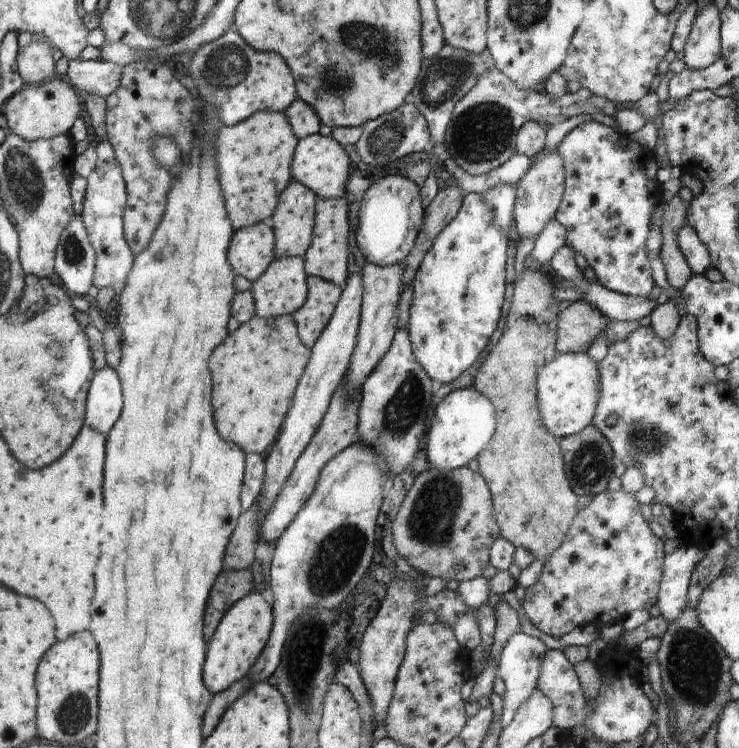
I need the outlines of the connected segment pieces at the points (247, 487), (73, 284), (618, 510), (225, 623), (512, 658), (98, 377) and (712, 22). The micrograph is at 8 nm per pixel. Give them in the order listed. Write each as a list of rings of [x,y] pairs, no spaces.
[[[245,453],[246,468],[244,472],[244,484],[240,493],[242,510],[248,510],[260,496],[262,482],[264,482],[265,456],[256,453]]]
[[[82,217],[70,218],[55,252],[55,277],[66,290],[85,297],[92,288],[96,255]]]
[[[622,489],[604,491],[593,496],[590,504],[580,510],[580,518],[572,522],[572,530],[568,529],[566,540],[544,563],[538,582],[525,588],[525,599],[521,603],[530,622],[538,630],[557,639],[576,626],[594,623],[596,618],[602,618],[604,622],[610,620],[613,624],[622,623],[632,610],[650,610],[656,604],[658,584],[660,576],[663,576],[662,560],[664,542],[658,540],[646,524],[634,494]]]
[[[252,590],[238,602],[222,618],[218,630],[208,644],[208,666],[204,666],[204,682],[208,682],[208,690],[212,694],[222,693],[246,676],[255,662],[262,656],[263,650],[270,640],[272,626],[272,608]]]
[[[522,630],[514,632],[508,639],[508,642],[504,644],[498,660],[497,672],[497,675],[504,680],[506,687],[502,714],[500,715],[501,729],[506,728],[514,720],[514,716],[518,712],[518,706],[522,704],[526,697],[532,694],[534,688],[537,688],[542,661],[547,649],[547,645],[542,640],[526,635]]]
[[[105,366],[91,380],[86,426],[106,436],[122,412],[122,386],[118,374]]]
[[[711,2],[698,10],[688,40],[684,45],[683,61],[694,70],[712,66],[722,56],[722,19],[719,7]]]

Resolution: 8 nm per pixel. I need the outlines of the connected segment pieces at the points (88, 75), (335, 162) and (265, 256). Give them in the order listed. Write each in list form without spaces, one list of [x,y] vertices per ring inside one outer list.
[[[70,59],[64,76],[81,93],[106,98],[122,84],[124,66],[106,60]]]
[[[320,133],[300,139],[296,146],[296,152],[294,152],[294,160],[292,160],[294,181],[311,187],[322,198],[344,198],[347,193],[348,174],[350,174],[348,156],[337,139],[320,135]]]
[[[262,222],[235,231],[228,258],[236,275],[253,283],[264,274],[275,256],[274,233]]]

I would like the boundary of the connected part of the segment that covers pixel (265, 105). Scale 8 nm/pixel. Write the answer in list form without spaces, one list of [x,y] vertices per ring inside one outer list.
[[[233,28],[202,45],[193,54],[185,73],[190,75],[198,98],[220,110],[220,118],[226,126],[238,125],[259,111],[284,113],[296,100],[294,78],[283,55],[257,51]]]

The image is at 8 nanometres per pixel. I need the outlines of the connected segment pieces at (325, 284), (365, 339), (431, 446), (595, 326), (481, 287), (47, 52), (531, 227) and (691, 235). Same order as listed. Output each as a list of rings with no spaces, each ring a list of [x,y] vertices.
[[[307,277],[307,286],[310,292],[307,294],[307,302],[292,315],[295,322],[300,322],[300,338],[308,342],[308,346],[314,346],[322,336],[323,330],[331,322],[332,312],[339,304],[340,290],[336,283],[322,277]]]
[[[367,261],[361,268],[363,286],[366,292],[363,294],[362,322],[359,325],[359,336],[356,341],[355,352],[351,356],[350,368],[346,374],[346,386],[348,390],[361,388],[375,366],[378,365],[394,344],[395,333],[398,332],[396,307],[403,290],[403,262],[392,266],[376,266]]]
[[[476,388],[452,391],[438,403],[431,428],[426,434],[426,457],[429,466],[439,469],[456,470],[466,467],[472,458],[486,448],[496,430],[496,414],[492,402]]]
[[[586,300],[576,301],[568,306],[565,310],[560,311],[559,330],[558,330],[558,348],[561,353],[580,353],[587,352],[582,350],[586,346],[592,344],[592,340],[598,336],[598,332],[604,330],[606,326],[606,315],[602,311],[596,310],[596,306],[592,306]]]
[[[470,192],[463,198],[458,216],[436,236],[430,250],[424,255],[411,283],[414,295],[407,326],[415,358],[432,376],[434,382],[448,384],[456,380],[464,370],[468,370],[478,360],[490,336],[494,334],[498,320],[502,316],[508,241],[503,228],[496,226],[495,212],[488,206],[487,199],[483,195]]]
[[[34,41],[21,48],[18,66],[26,84],[39,84],[53,76],[55,57],[47,41]]]
[[[542,148],[538,154],[532,156],[532,166],[528,172],[523,174],[516,185],[516,229],[521,238],[538,238],[540,230],[555,218],[559,206],[563,202],[563,194],[566,192],[566,172],[563,166],[563,158],[558,154],[558,150],[548,152]]]
[[[686,223],[678,232],[678,248],[686,257],[693,274],[704,275],[711,266],[710,254],[706,245],[696,234],[696,230]]]

